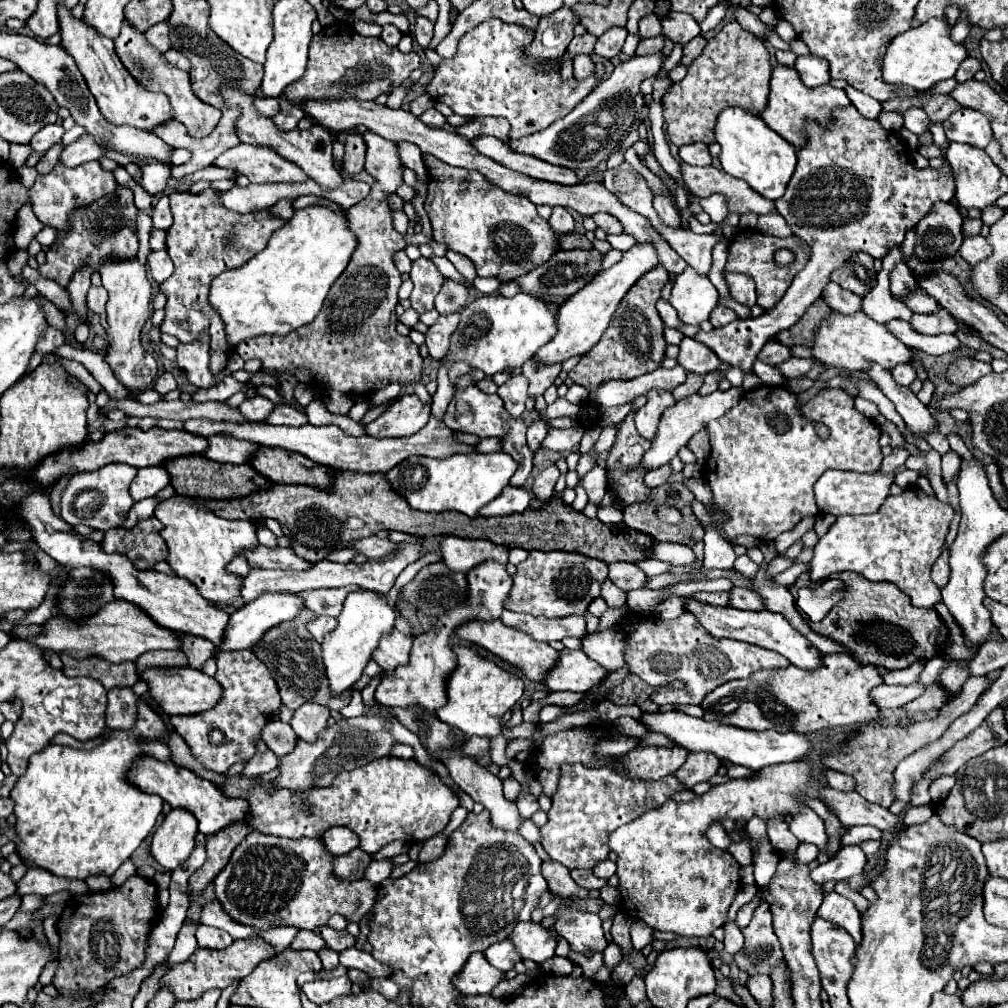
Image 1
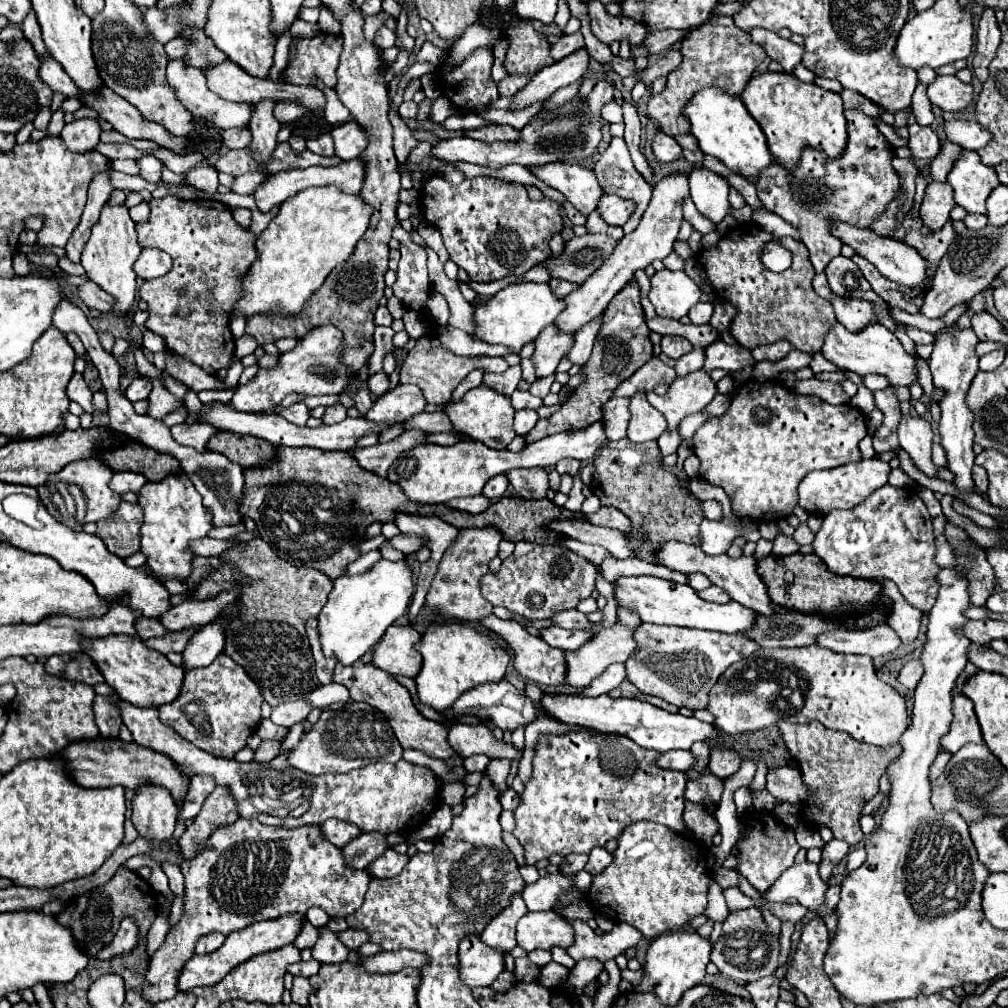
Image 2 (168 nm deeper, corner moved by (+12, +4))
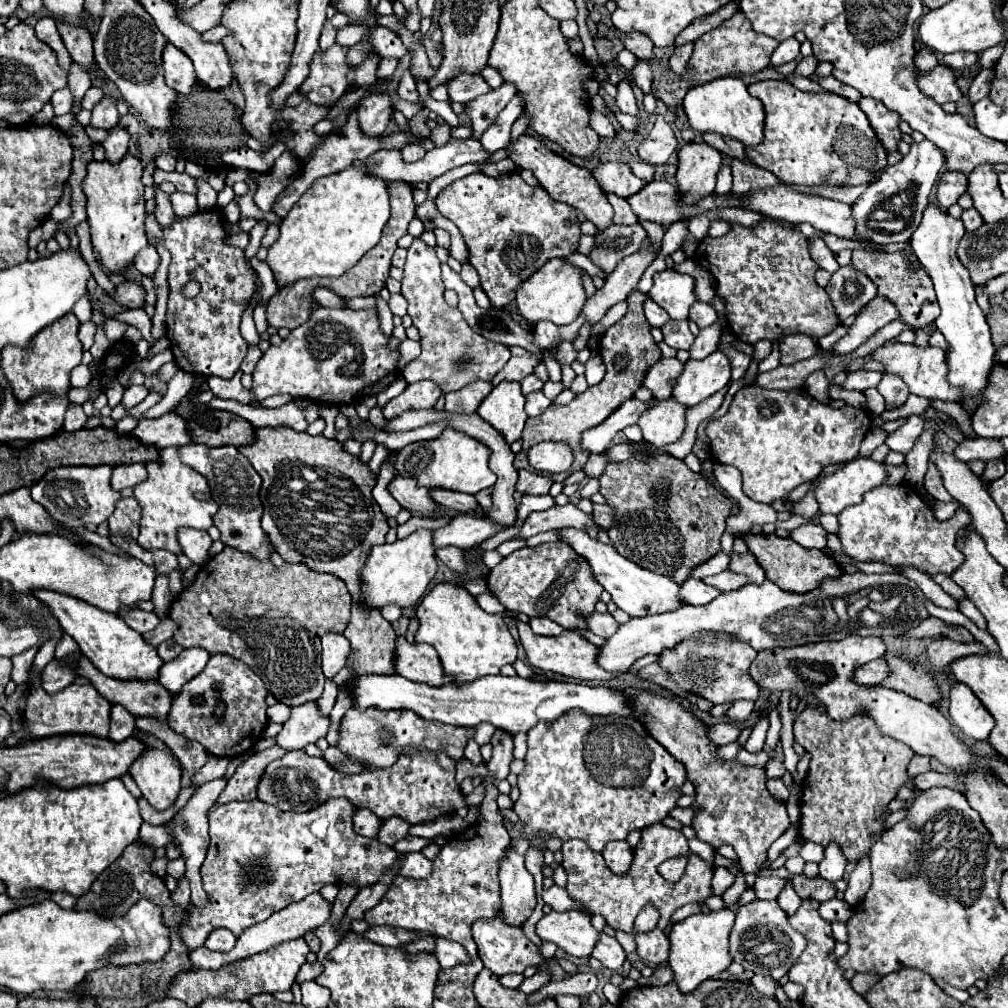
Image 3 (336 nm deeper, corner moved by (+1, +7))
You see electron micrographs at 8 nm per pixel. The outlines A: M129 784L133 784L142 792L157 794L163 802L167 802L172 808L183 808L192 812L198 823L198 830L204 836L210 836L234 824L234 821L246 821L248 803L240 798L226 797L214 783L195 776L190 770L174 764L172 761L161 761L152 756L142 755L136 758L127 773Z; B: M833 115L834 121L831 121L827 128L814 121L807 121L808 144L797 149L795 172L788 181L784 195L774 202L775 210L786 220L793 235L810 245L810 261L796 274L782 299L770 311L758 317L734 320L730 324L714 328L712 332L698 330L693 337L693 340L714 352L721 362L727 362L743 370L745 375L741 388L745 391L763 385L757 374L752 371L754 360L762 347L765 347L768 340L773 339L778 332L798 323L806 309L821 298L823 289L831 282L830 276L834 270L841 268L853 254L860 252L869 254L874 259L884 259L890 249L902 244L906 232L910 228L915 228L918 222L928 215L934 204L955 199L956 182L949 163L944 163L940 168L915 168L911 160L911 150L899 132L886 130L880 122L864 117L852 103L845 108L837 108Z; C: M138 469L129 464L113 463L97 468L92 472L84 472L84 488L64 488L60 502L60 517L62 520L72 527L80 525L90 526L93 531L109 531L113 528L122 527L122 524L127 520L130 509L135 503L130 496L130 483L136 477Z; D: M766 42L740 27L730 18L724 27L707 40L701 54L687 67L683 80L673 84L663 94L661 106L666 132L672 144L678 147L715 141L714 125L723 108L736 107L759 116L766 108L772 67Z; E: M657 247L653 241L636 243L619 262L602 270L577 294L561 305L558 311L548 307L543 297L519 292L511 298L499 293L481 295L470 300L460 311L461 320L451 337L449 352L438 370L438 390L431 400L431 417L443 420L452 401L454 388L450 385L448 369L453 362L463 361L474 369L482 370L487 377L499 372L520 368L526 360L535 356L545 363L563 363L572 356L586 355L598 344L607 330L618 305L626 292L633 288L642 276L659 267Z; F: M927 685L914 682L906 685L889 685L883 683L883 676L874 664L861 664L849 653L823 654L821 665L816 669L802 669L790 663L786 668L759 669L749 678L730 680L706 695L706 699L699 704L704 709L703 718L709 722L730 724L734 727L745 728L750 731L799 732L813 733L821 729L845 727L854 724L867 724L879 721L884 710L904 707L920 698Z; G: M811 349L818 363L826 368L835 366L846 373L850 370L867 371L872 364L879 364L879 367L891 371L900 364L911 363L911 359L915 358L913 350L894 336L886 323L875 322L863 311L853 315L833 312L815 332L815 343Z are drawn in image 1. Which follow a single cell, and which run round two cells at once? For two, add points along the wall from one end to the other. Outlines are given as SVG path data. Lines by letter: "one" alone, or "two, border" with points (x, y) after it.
A: one
B: one
C: one
D: one
E: two, border (557, 311), (557, 331), (535, 355)
F: two, border (882, 683), (870, 692), (871, 698), (881, 712)
G: one

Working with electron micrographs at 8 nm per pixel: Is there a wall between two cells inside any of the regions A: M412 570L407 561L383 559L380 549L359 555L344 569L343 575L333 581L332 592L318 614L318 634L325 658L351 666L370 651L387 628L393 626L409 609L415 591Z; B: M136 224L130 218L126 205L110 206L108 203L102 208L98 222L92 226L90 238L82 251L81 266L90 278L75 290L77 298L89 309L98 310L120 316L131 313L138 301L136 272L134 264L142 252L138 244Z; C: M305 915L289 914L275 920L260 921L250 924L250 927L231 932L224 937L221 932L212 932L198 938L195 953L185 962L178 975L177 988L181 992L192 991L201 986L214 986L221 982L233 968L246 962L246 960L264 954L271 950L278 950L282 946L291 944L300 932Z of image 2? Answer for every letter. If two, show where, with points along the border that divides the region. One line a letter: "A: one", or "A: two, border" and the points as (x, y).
A: two, border (383, 559), (380, 559), (363, 573), (349, 576), (343, 575)
B: two, border (89, 280), (91, 279), (97, 283), (111, 297), (113, 300), (111, 310)
C: two, border (225, 936), (221, 946), (215, 950), (208, 953), (195, 953)

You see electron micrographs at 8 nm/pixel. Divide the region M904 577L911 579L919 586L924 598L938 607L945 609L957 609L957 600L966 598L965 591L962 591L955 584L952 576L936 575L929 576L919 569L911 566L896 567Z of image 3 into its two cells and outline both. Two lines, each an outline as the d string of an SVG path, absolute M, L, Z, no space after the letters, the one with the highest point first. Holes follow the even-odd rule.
M900 566L896 568L904 577L911 579L911 581L919 586L919 589L921 589L921 592L924 594L925 600L948 610L957 609L957 600L954 599L954 597L951 597L951 595L948 595L947 592L943 591L941 586L933 581L932 576L911 566Z
M936 575L932 576L932 578L937 585L941 586L943 591L947 592L951 597L954 597L954 599L966 598L965 591L962 591L961 588L955 584L952 576Z

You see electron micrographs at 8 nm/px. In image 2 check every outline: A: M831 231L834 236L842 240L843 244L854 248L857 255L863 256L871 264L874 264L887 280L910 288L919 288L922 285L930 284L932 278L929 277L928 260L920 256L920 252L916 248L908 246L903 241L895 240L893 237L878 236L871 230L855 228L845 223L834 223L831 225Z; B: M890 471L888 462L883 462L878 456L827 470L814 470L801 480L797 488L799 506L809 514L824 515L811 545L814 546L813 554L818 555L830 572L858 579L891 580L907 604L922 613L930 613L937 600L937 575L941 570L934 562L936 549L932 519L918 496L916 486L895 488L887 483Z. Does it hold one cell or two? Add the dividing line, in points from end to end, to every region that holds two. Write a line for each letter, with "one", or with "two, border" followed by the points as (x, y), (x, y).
A: one
B: two, border (886, 483), (854, 507), (835, 508), (824, 515)

